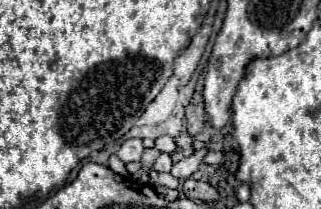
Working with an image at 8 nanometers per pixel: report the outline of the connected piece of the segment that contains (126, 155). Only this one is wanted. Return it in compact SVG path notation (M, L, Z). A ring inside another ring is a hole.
M129 138L121 144L121 148L117 150L117 156L123 160L123 162L139 162L141 160L141 154L143 154L143 142L141 138Z

